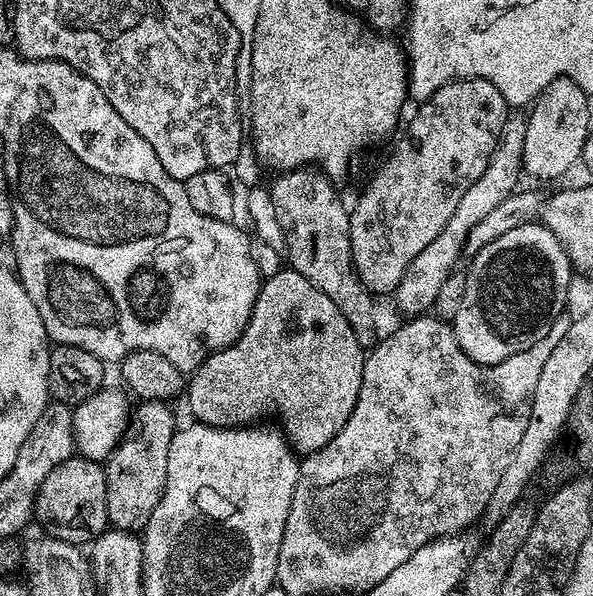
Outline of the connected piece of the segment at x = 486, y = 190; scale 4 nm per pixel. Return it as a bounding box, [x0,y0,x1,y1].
[392,112,526,319]

